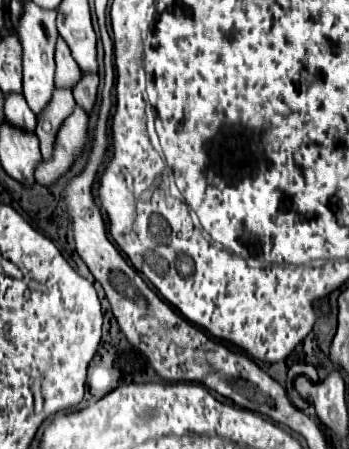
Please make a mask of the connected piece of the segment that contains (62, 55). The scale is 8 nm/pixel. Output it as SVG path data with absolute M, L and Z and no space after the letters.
M59 38L57 42L55 62L57 62L57 72L55 72L57 88L73 90L73 86L81 80L81 70L79 66L75 66L75 60L71 58L71 52L67 50L67 44L63 42L63 38Z

